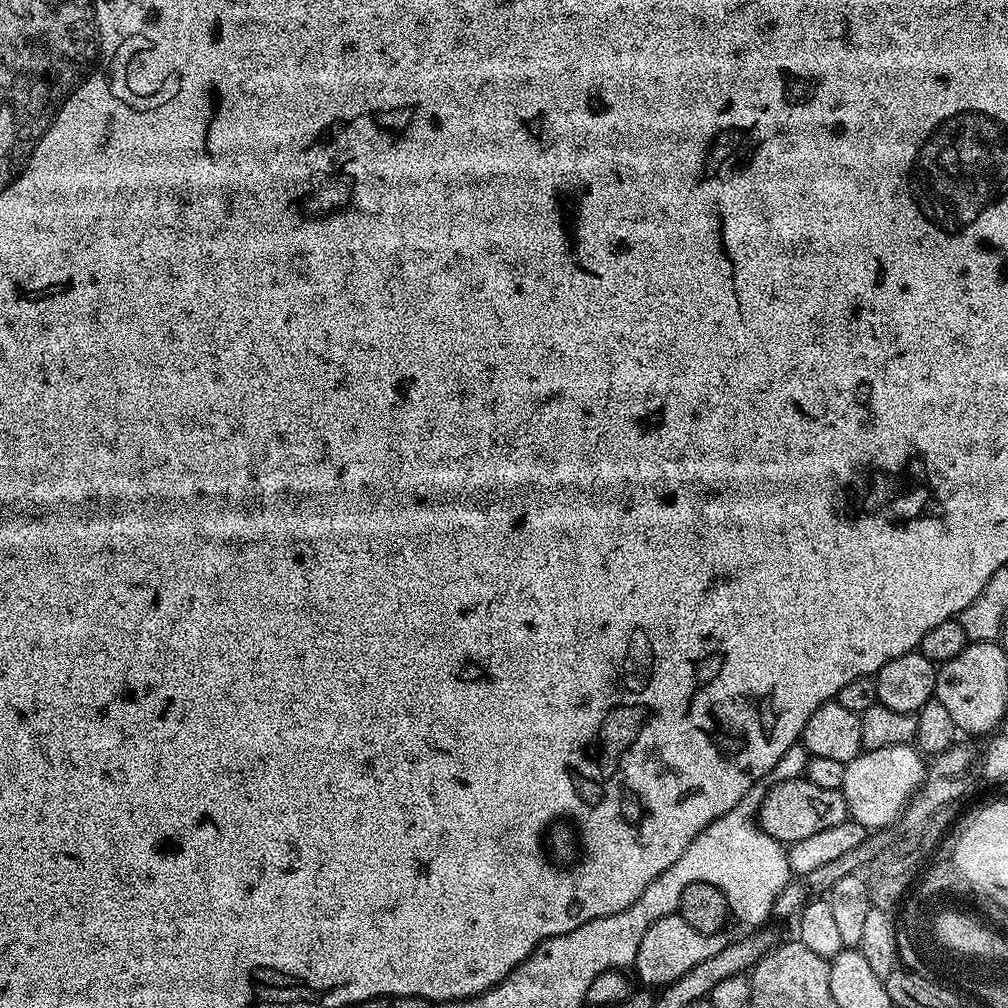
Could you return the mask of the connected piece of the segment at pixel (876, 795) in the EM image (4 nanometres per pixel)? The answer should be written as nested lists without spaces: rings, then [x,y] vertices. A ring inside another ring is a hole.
[[[912,744],[886,746],[882,750],[861,751],[849,764],[844,765],[843,793],[848,803],[848,814],[866,830],[888,830],[892,823],[904,816],[914,797],[926,784],[926,760]]]

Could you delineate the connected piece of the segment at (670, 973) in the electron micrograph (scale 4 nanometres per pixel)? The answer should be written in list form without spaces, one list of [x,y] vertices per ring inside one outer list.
[[[679,914],[658,918],[658,922],[654,922],[650,930],[646,930],[646,934],[642,934],[642,946],[638,946],[634,973],[636,972],[641,985],[667,986],[682,978],[682,974],[694,970],[698,962],[706,962],[706,958],[714,958],[714,954],[718,954],[718,950],[722,950],[725,943],[723,935],[702,934],[694,930],[694,926],[686,923]]]

